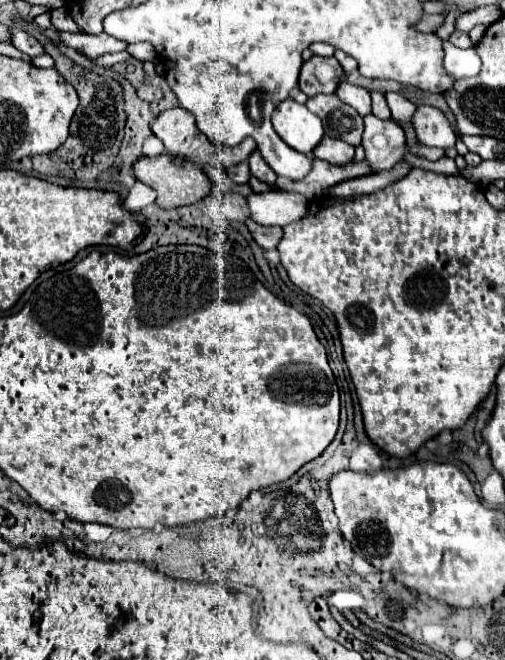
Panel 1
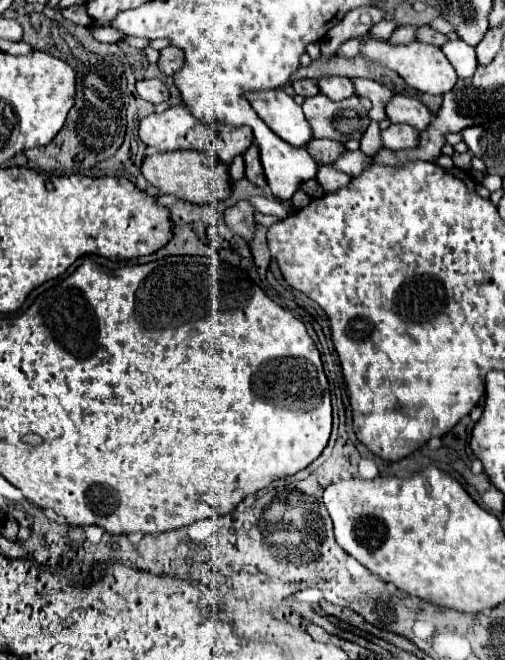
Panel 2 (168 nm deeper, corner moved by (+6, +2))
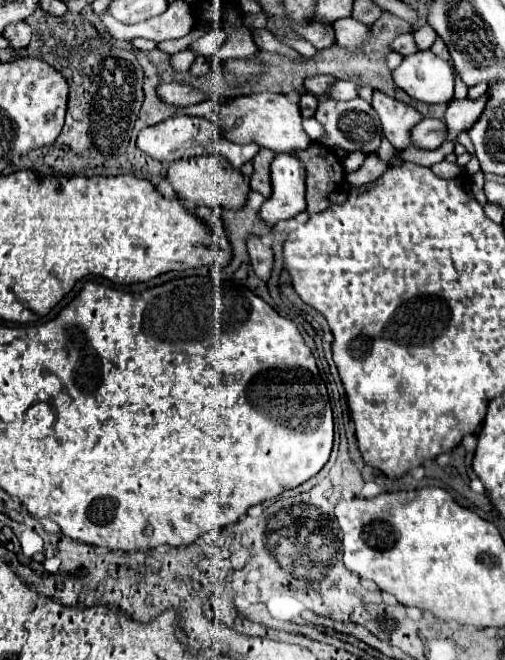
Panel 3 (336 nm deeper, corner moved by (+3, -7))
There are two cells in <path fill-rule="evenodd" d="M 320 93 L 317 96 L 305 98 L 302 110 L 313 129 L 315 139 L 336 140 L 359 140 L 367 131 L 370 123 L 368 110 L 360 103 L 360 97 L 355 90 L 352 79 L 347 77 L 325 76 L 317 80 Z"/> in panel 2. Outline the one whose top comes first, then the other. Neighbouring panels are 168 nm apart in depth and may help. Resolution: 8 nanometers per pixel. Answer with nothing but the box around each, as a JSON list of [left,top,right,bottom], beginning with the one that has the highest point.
[[317,76,358,102],[302,93,370,140]]

